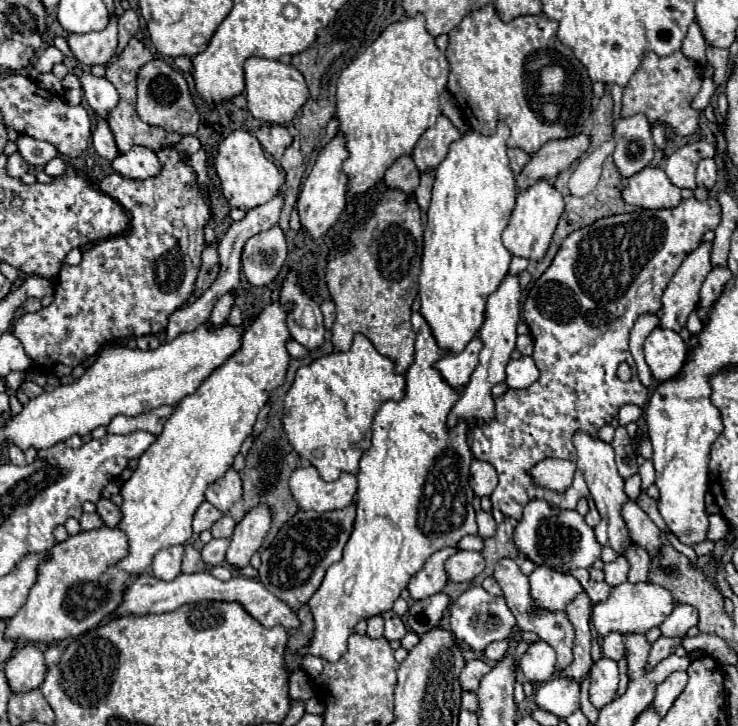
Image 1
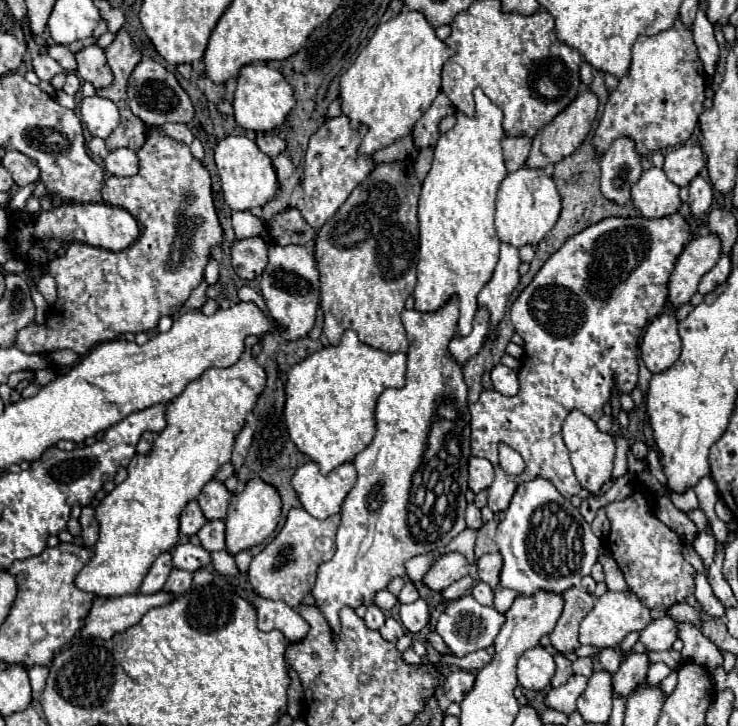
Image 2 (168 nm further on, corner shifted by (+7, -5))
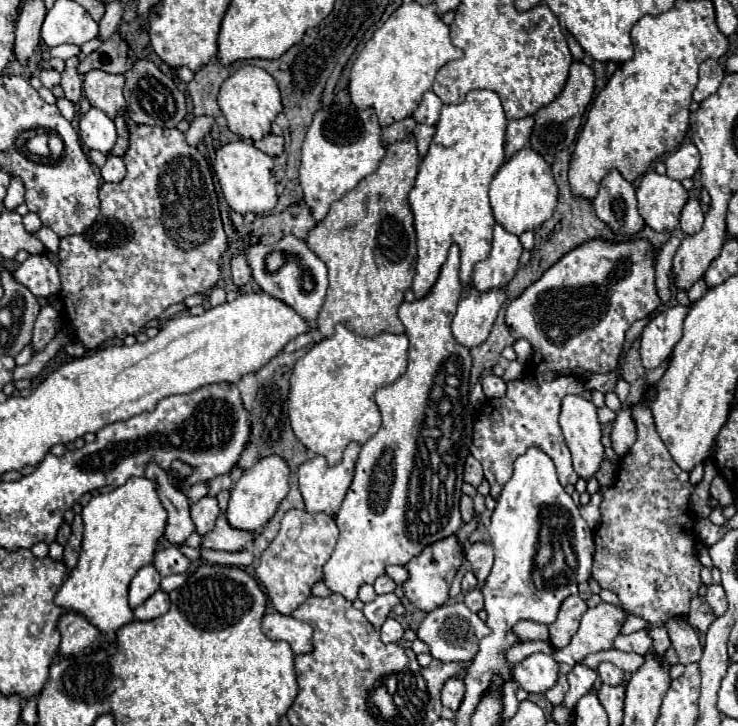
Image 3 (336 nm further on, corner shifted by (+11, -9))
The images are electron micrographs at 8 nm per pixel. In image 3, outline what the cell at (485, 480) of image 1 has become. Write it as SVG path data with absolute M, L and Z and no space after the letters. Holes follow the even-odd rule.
M469 455L465 461L465 481L473 487L477 487L483 481L483 467L473 455Z

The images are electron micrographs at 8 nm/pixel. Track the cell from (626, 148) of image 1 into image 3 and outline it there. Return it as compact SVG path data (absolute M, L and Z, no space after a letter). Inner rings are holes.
M611 171L593 201L597 217L617 235L637 235L645 229L645 221L637 211L635 187L621 177L619 171Z

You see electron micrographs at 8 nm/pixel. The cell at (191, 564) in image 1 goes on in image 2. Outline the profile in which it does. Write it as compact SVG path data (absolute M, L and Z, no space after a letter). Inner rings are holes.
M173 569L163 589L171 591L171 593L185 593L185 591L191 589L191 585L193 585L193 573L191 571Z

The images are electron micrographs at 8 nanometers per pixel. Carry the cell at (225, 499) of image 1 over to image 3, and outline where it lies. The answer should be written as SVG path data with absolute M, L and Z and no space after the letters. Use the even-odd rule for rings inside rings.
M203 497L201 501L191 505L191 519L195 523L195 529L199 535L207 535L219 517L219 505L215 497Z

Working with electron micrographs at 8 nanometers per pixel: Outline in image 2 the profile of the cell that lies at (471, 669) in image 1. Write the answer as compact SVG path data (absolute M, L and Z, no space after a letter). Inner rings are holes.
M453 669L443 685L445 689L445 697L449 701L455 701L455 703L461 703L463 697L471 691L475 683L475 675L471 671L465 671L465 669Z

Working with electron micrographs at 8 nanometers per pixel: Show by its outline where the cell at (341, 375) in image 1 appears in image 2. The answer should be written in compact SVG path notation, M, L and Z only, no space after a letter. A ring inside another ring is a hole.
M345 331L341 343L337 347L323 347L317 353L311 353L307 359L297 363L287 377L285 383L285 423L289 429L289 437L295 447L307 455L311 461L319 463L321 473L329 475L335 467L349 463L355 459L359 451L363 451L375 433L375 405L379 395L385 389L401 389L405 385L405 355L403 353L385 353L373 349L357 339L355 331Z

